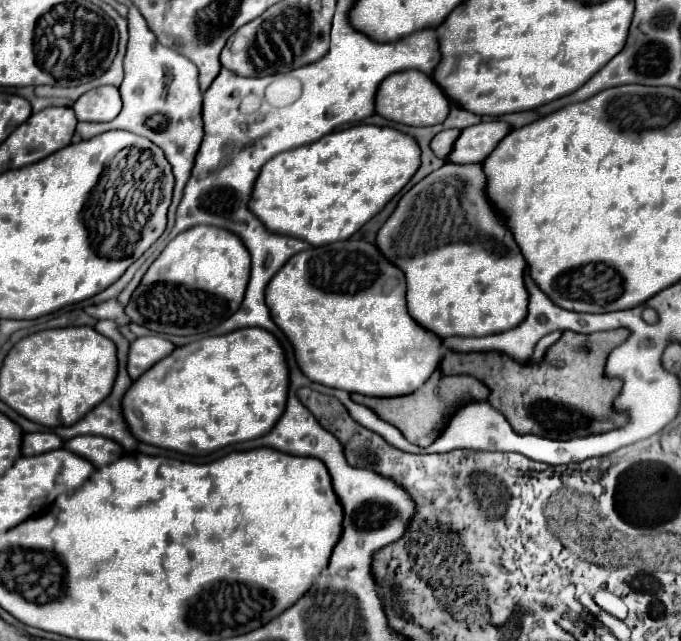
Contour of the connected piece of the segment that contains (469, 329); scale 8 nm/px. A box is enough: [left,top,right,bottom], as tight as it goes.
[377,163,529,339]

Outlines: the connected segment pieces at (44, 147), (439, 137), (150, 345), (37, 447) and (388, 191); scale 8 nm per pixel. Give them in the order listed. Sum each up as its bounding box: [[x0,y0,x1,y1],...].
[[3,107,75,169],[431,129,461,159],[129,337,175,379],[21,433,63,457],[249,125,421,247]]

